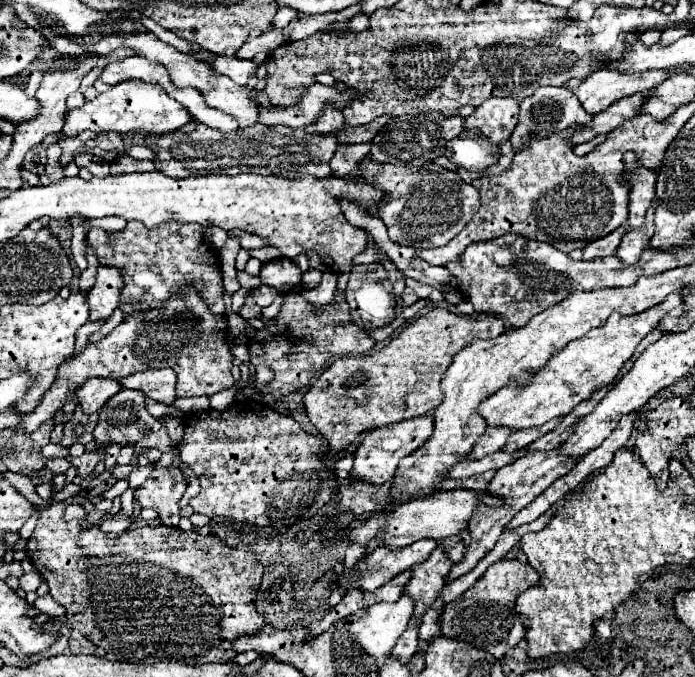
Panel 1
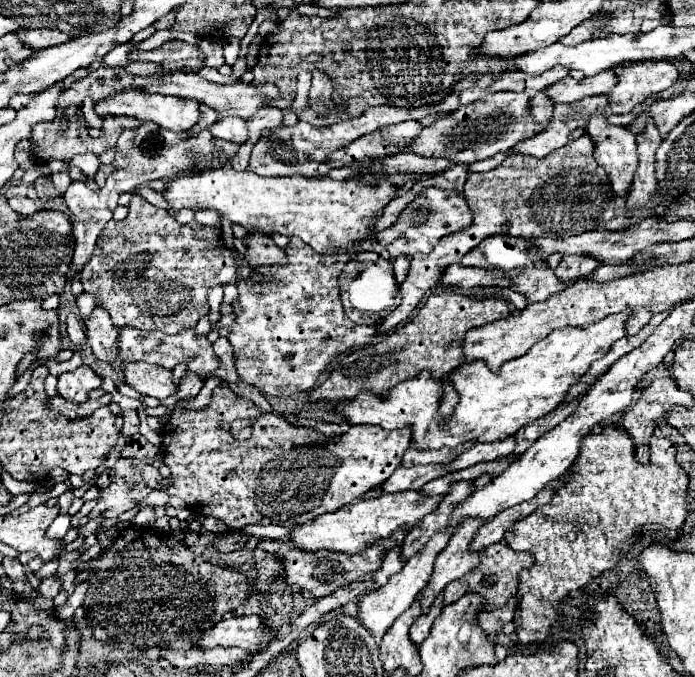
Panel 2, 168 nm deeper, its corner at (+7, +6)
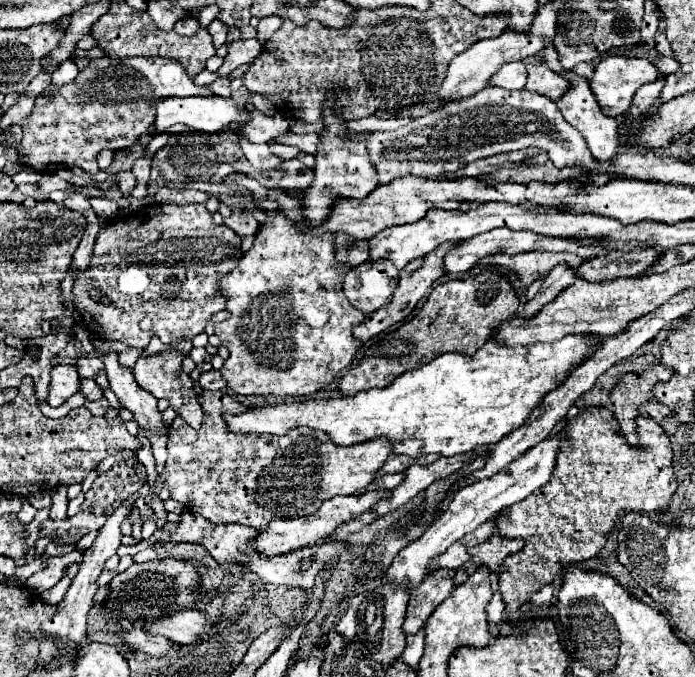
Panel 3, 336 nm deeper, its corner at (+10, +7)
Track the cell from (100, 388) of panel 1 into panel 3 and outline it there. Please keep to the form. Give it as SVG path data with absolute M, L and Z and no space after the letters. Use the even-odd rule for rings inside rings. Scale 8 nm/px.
M58 364L52 368L48 404L60 406L80 390L80 374L74 364Z

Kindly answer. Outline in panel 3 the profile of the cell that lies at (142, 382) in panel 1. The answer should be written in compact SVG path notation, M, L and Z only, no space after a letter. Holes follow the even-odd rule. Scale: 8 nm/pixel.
M162 352L162 354L154 354L154 356L140 356L138 362L134 364L132 372L134 372L134 378L140 388L148 390L154 398L170 400L170 406L176 410L178 416L182 416L192 428L200 428L200 424L204 420L204 412L196 400L196 394L192 388L194 386L192 378L182 372L182 360L184 360L182 352Z

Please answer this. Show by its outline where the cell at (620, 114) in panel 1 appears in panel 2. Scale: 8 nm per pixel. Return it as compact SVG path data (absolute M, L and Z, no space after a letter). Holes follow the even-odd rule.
M595 95L595 97L585 97L575 103L557 103L555 105L555 115L543 133L537 137L531 137L527 141L521 141L513 147L513 153L523 153L531 155L537 159L547 157L551 151L567 145L569 141L585 135L585 123L593 113L605 113L607 109L607 97L605 95Z

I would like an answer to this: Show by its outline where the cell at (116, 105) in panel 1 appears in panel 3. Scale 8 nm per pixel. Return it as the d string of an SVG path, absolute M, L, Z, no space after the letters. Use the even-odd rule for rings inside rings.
M202 96L162 98L162 100L154 100L154 112L156 112L156 122L154 122L156 130L166 130L170 126L184 124L192 130L210 134L210 132L218 132L226 124L232 124L232 122L246 124L250 120L250 116L244 108L238 108L230 98L222 98L222 96L212 96L212 98L202 98Z

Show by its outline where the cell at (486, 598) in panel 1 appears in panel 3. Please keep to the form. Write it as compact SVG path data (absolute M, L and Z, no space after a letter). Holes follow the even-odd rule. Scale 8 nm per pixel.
M494 532L492 538L488 538L484 544L478 544L476 548L470 550L470 562L476 564L474 568L486 566L492 574L500 574L500 562L506 556L520 552L522 548L524 544L520 538L508 540L508 538L502 538L498 532Z

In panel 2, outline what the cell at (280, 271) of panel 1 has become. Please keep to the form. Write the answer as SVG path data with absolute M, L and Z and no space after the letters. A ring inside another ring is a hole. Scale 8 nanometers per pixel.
M249 233L249 237L243 239L243 243L247 243L245 259L251 263L251 267L273 265L273 263L285 265L285 251L277 247L269 235Z

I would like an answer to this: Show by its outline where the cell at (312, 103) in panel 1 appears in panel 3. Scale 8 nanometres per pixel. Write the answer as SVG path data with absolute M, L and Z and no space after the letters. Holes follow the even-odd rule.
M98 58L68 84L54 90L50 98L38 98L32 114L22 122L22 140L18 144L20 164L32 166L38 172L46 168L72 168L78 166L90 174L98 174L96 156L104 148L126 148L138 140L144 132L150 132L150 118L154 118L152 102L154 98L166 96L214 96L208 86L198 86L194 78L186 76L186 68L172 58Z

